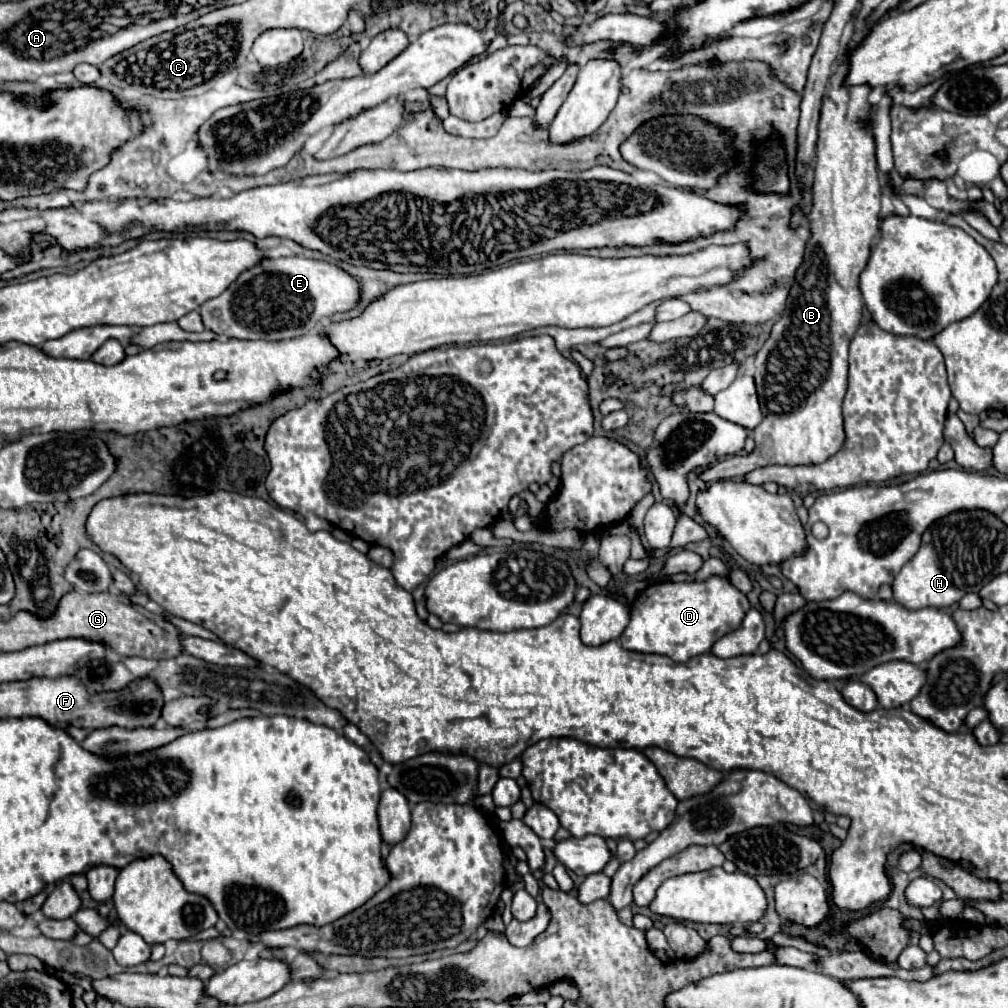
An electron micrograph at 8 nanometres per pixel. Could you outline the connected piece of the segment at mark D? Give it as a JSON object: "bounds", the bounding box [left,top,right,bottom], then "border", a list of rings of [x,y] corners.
{"bounds":[620,577,750,663],"border":[[[710,577],[704,583],[672,583],[672,581],[658,581],[646,587],[636,601],[632,603],[632,617],[628,627],[624,629],[620,641],[624,649],[630,651],[640,651],[640,653],[658,653],[666,655],[676,663],[684,663],[690,657],[702,655],[712,649],[712,645],[724,637],[724,633],[730,633],[740,627],[746,611],[750,609],[750,603],[744,593],[740,593],[728,579],[720,577]]]}

